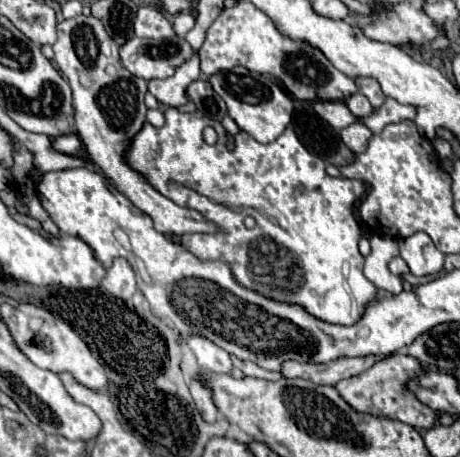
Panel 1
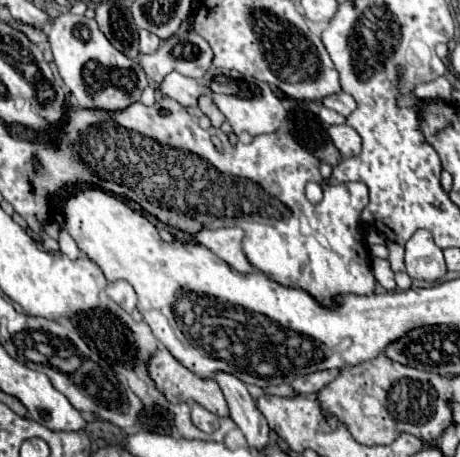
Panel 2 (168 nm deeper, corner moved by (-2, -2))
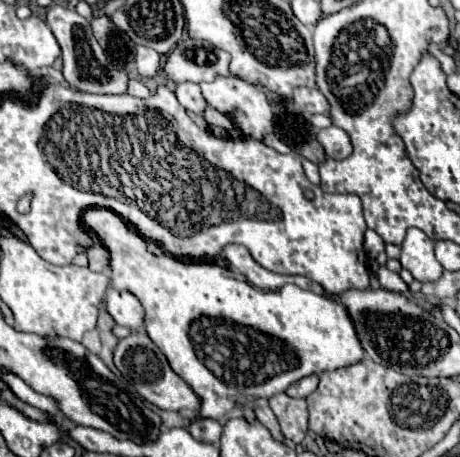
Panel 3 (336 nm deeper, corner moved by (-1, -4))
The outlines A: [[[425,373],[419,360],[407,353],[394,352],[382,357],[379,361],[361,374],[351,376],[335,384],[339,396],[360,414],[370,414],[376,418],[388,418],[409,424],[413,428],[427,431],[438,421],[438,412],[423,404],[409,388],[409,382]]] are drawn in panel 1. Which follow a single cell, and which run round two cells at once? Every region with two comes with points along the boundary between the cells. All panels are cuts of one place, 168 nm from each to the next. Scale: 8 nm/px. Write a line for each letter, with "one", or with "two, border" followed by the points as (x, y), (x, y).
A: one

